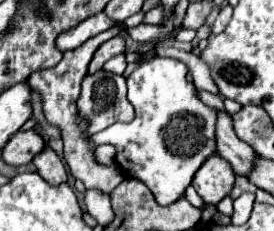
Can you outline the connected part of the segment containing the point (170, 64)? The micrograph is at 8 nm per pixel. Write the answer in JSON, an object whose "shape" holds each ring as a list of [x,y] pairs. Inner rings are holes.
{"shape":[[[152,58],[146,64],[140,64],[128,78],[128,100],[136,110],[136,118],[130,124],[112,124],[108,130],[94,134],[88,140],[88,148],[94,150],[100,144],[112,144],[116,148],[116,164],[122,168],[126,176],[132,176],[140,182],[144,182],[150,192],[154,194],[156,202],[160,206],[170,206],[184,198],[186,188],[192,184],[194,174],[198,168],[216,154],[216,110],[206,106],[198,98],[198,90],[192,82],[186,78],[186,64],[176,58]],[[160,160],[172,160],[170,166],[162,164]]]}

